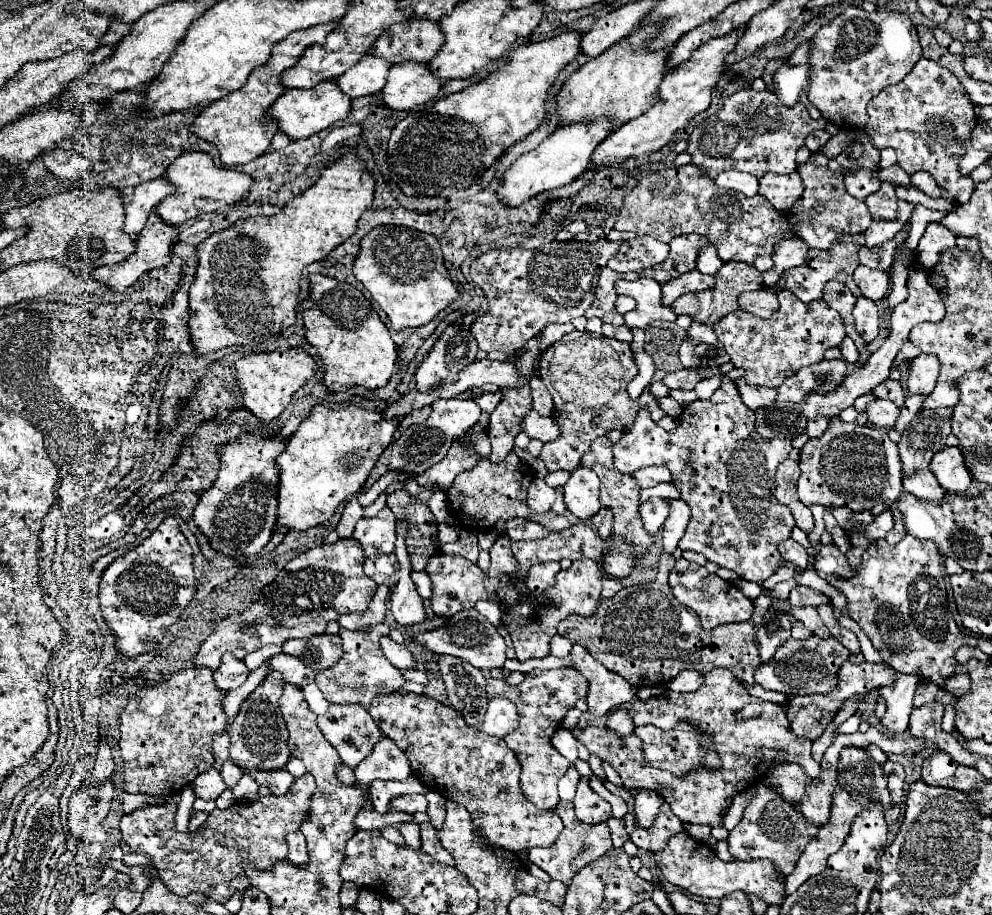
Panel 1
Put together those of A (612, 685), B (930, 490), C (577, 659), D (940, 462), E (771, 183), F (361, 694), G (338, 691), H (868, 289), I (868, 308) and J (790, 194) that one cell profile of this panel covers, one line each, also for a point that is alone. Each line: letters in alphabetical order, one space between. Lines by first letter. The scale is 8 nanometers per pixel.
A C
B
D
E J
F G
H
I

